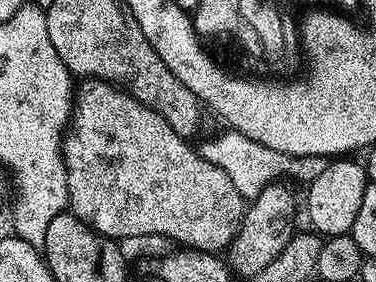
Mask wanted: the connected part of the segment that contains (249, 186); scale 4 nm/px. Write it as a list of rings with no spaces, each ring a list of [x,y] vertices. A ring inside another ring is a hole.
[[[226,130],[226,133],[201,144],[200,151],[206,161],[212,162],[228,174],[228,178],[232,180],[232,184],[245,200],[258,197],[262,189],[281,178],[294,178],[302,181],[303,184],[309,184],[324,174],[331,161],[331,157],[326,155],[292,156],[284,154],[283,151],[271,150],[263,143],[254,142],[246,135],[233,130]]]

